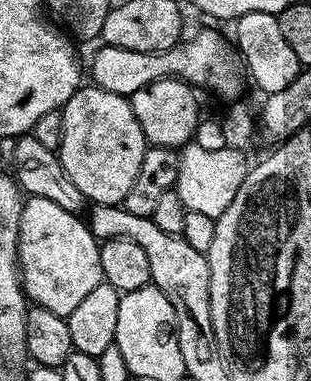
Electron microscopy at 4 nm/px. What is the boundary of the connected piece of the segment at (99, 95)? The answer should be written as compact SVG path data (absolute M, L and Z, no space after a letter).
M89 83L80 87L63 106L63 139L59 156L67 176L93 205L121 205L135 175L147 142L135 119L130 98L120 97Z

